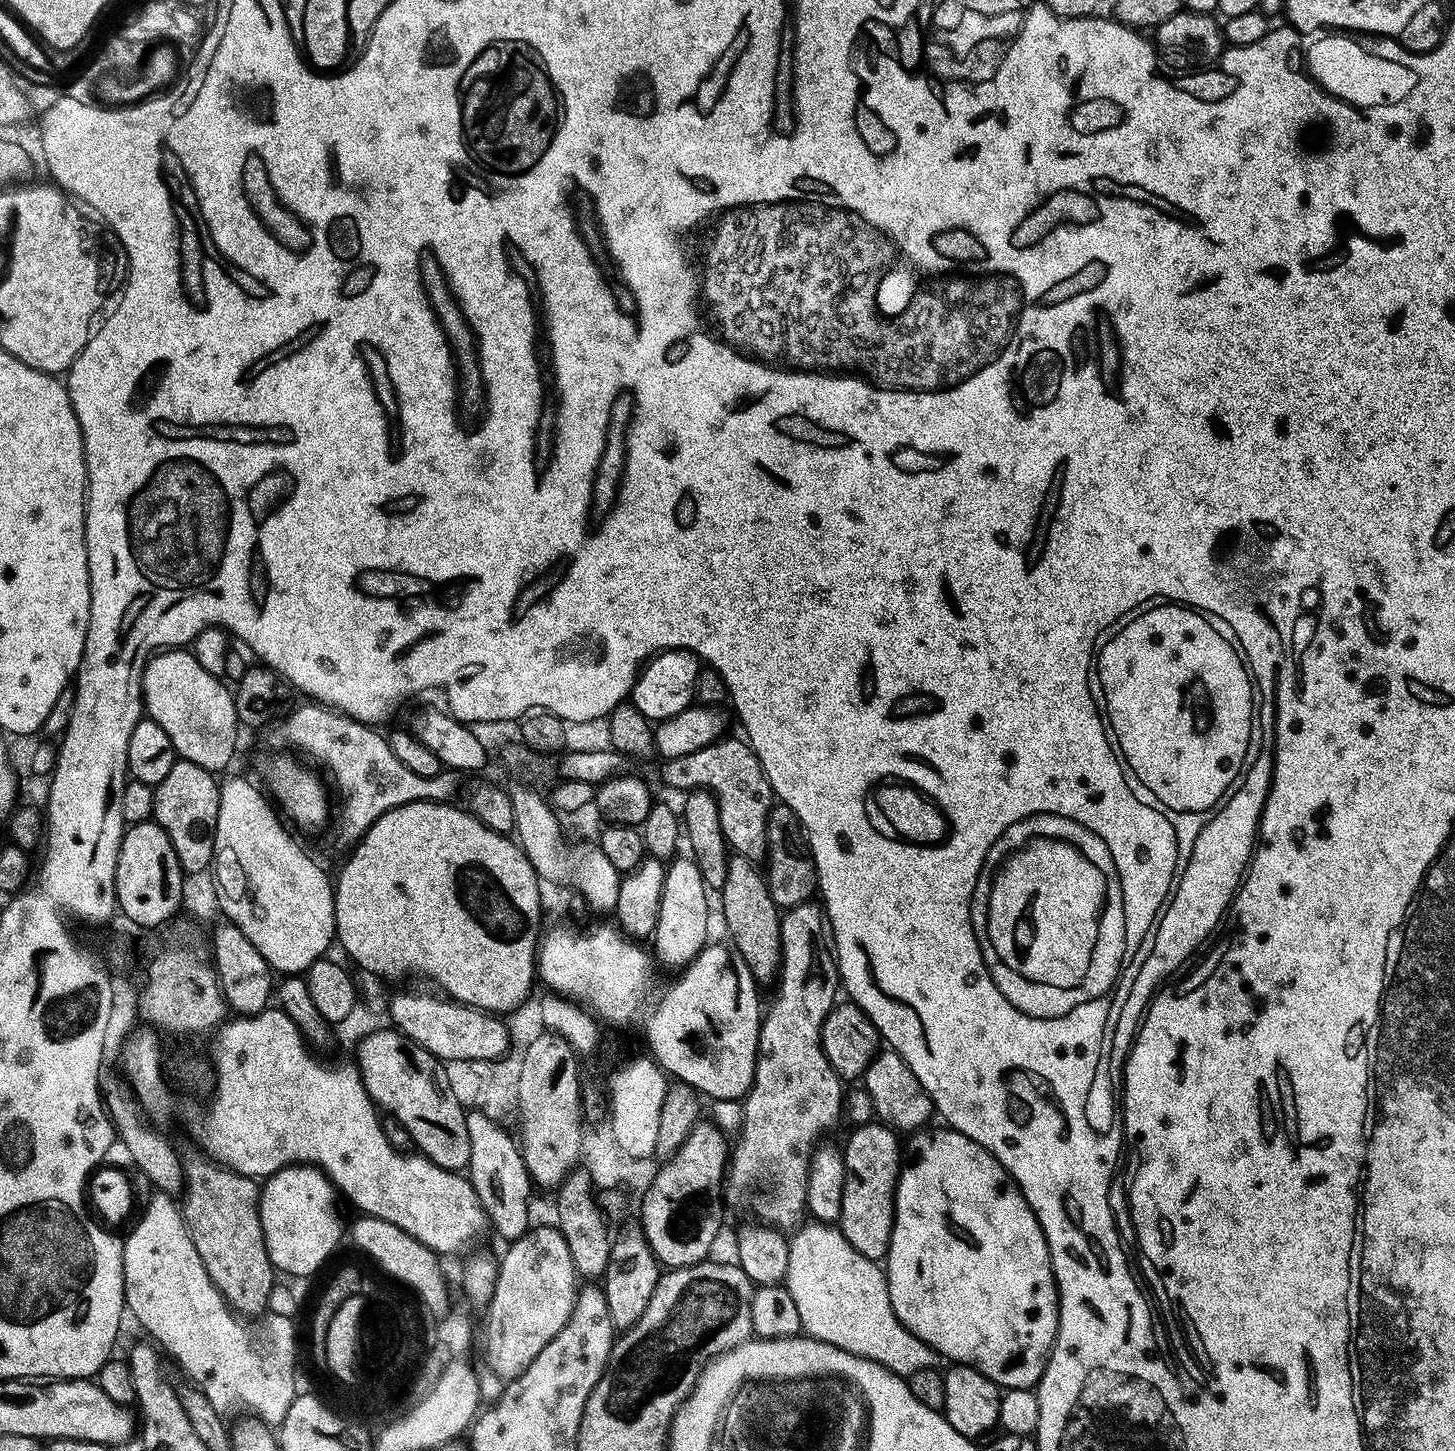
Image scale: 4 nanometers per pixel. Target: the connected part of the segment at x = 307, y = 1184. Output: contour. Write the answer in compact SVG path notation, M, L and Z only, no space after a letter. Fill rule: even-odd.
M298 1164L278 1170L263 1181L260 1189L260 1221L266 1250L277 1273L289 1272L292 1276L308 1276L328 1260L328 1255L340 1240L340 1216L336 1213L338 1193L331 1180L315 1166Z

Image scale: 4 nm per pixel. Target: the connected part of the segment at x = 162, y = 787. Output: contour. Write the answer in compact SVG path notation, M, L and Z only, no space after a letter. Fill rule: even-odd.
M180 758L154 789L152 815L162 830L166 830L185 873L211 869L216 854L215 826L219 810L220 785L217 777L202 766Z

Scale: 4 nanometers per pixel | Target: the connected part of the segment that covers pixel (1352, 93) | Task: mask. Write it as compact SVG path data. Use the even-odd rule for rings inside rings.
M1324 35L1320 44L1312 48L1312 68L1316 68L1316 76L1320 76L1320 80L1324 80L1328 88L1340 92L1347 100L1354 100L1366 107L1399 100L1415 83L1413 73L1399 68L1399 65L1368 56L1360 44L1349 43L1347 40L1328 40Z

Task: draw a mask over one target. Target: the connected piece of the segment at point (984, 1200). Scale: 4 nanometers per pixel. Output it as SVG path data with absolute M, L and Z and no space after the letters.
M931 1128L917 1131L909 1139L913 1140L906 1144L900 1166L900 1179L896 1182L896 1217L892 1223L892 1237L886 1257L886 1275L894 1314L906 1326L906 1330L929 1344L936 1351L937 1357L944 1359L945 1356L953 1365L972 1367L1004 1390L1035 1389L1044 1373L1044 1365L1048 1363L1048 1356L1052 1353L1052 1343L1056 1340L1056 1330L1060 1326L1060 1293L1056 1291L1056 1275L1052 1269L1044 1231L1022 1190L993 1158L991 1152L954 1128Z

